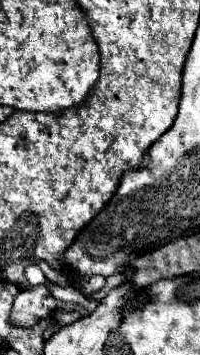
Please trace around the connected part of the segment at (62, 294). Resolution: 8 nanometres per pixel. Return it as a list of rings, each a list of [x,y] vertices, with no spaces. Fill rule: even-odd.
[[[53,284],[53,286],[49,286],[49,290],[51,290],[51,294],[53,294],[57,300],[61,300],[61,302],[65,302],[65,304],[79,305],[89,313],[93,312],[100,304],[97,300],[88,300],[83,292],[79,292],[79,290],[73,288],[73,286],[61,288],[61,286]]]

